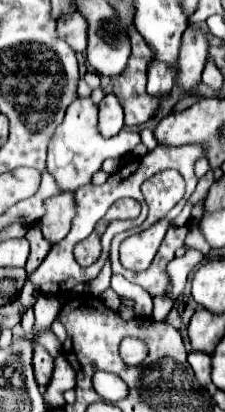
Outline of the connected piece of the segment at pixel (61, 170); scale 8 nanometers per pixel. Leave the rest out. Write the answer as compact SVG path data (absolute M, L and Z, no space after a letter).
M90 97L88 99L76 99L68 107L64 121L58 125L54 137L48 145L46 169L56 179L56 183L60 185L62 191L76 191L80 185L88 185L92 175L96 171L100 171L104 159L108 159L108 157L122 159L124 155L132 153L134 147L140 143L140 133L130 131L130 129L126 129L124 133L118 133L110 139L104 139L96 131L96 115L98 115L98 107L92 103Z

